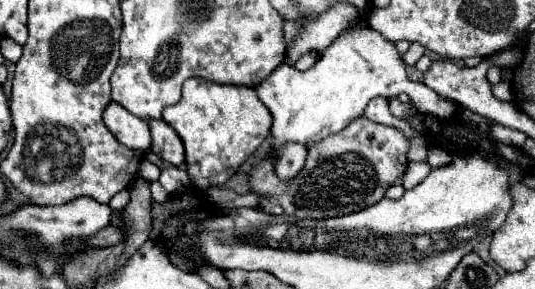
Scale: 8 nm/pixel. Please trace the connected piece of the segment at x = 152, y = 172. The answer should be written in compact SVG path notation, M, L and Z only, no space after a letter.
M145 158L145 160L141 160L141 164L139 164L139 172L137 172L137 174L139 174L141 178L147 178L147 180L155 182L155 180L159 178L159 172L161 172L161 170Z

